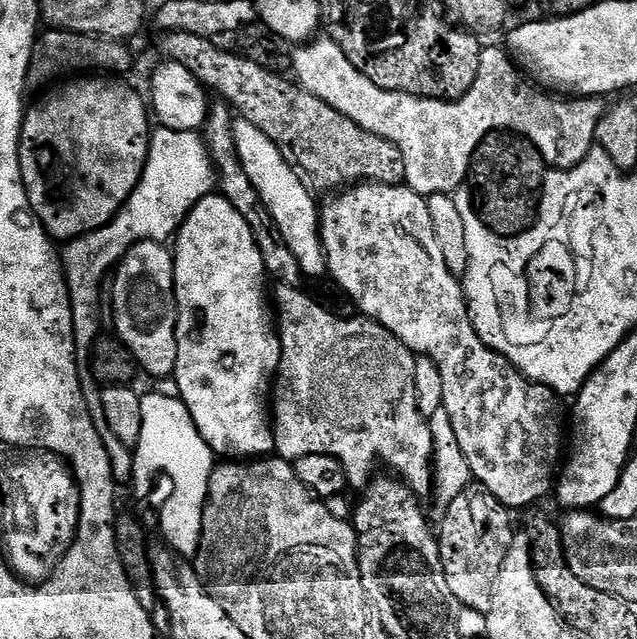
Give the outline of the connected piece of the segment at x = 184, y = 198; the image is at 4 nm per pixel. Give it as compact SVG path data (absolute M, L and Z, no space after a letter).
M156 127L149 139L149 155L139 184L125 201L125 207L104 226L81 238L74 238L63 250L65 278L69 281L71 316L74 323L94 321L95 292L101 281L124 258L136 242L168 243L180 230L184 218L203 196L201 184L211 172L211 163L203 155L204 139L196 132L179 132Z

